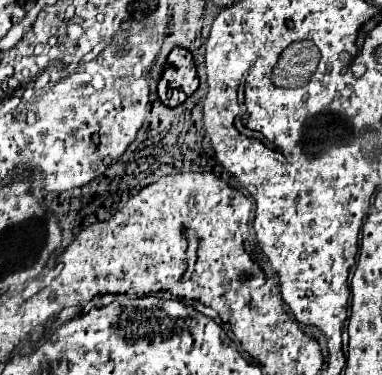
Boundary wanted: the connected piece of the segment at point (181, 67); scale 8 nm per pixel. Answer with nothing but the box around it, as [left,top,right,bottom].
[158,48,198,106]

